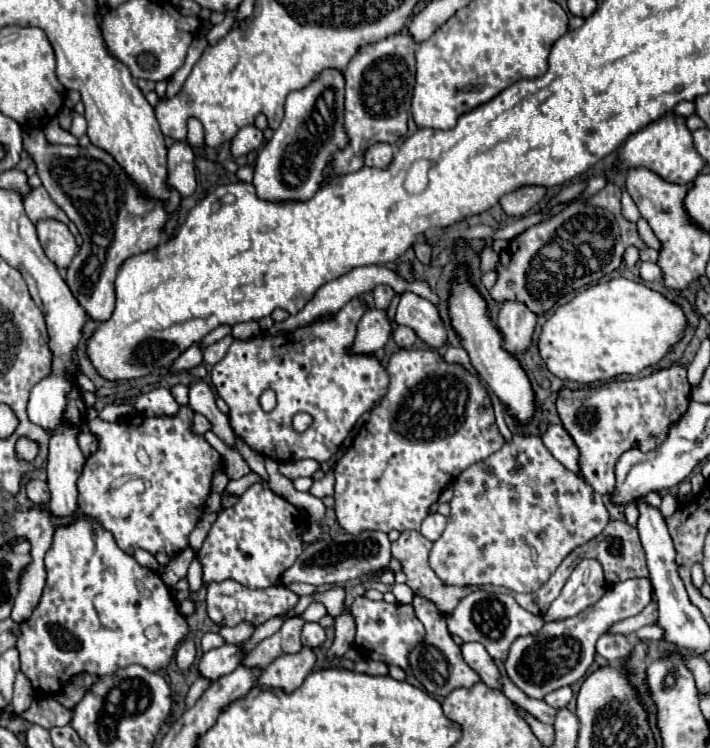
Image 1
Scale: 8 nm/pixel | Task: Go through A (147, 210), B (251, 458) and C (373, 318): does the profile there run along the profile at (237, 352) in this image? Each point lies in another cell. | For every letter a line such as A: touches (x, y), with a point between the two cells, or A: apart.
A: apart
B: touches (249, 445)
C: touches (353, 339)

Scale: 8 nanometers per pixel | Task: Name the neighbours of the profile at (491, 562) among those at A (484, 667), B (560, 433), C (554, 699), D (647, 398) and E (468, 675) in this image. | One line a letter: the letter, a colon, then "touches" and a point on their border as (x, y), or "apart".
A: apart
B: touches (556, 458)
C: apart
D: touches (590, 485)
E: apart

